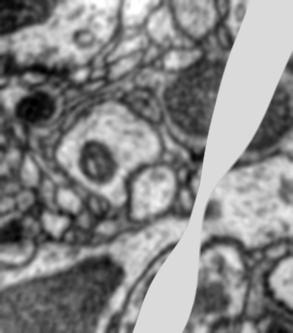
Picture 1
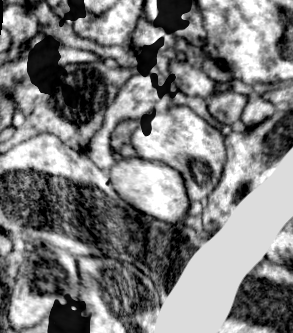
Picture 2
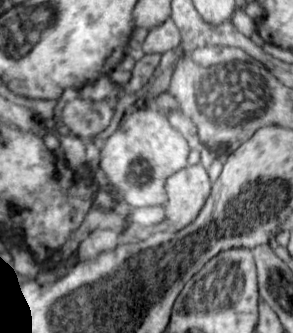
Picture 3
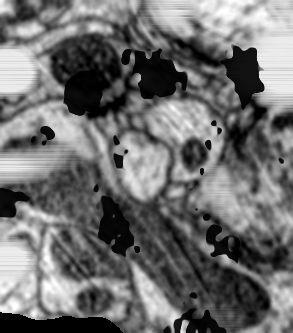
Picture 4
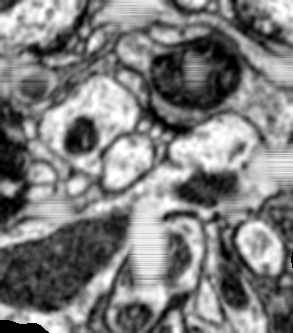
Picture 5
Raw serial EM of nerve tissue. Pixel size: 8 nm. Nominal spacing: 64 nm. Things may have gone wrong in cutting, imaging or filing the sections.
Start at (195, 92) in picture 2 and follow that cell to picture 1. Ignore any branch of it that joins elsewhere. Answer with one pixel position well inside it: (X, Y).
(122, 66)

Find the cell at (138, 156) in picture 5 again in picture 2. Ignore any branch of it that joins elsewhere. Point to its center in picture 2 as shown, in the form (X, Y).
(156, 188)

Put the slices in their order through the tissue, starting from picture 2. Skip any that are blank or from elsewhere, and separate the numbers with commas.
2, 4, 3, 5, 1

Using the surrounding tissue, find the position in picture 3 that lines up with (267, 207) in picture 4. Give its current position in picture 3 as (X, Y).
(48, 222)

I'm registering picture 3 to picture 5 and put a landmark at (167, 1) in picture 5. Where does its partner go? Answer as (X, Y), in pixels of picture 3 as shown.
(200, 20)

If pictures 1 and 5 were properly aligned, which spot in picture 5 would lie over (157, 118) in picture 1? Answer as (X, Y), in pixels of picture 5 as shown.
(145, 89)

